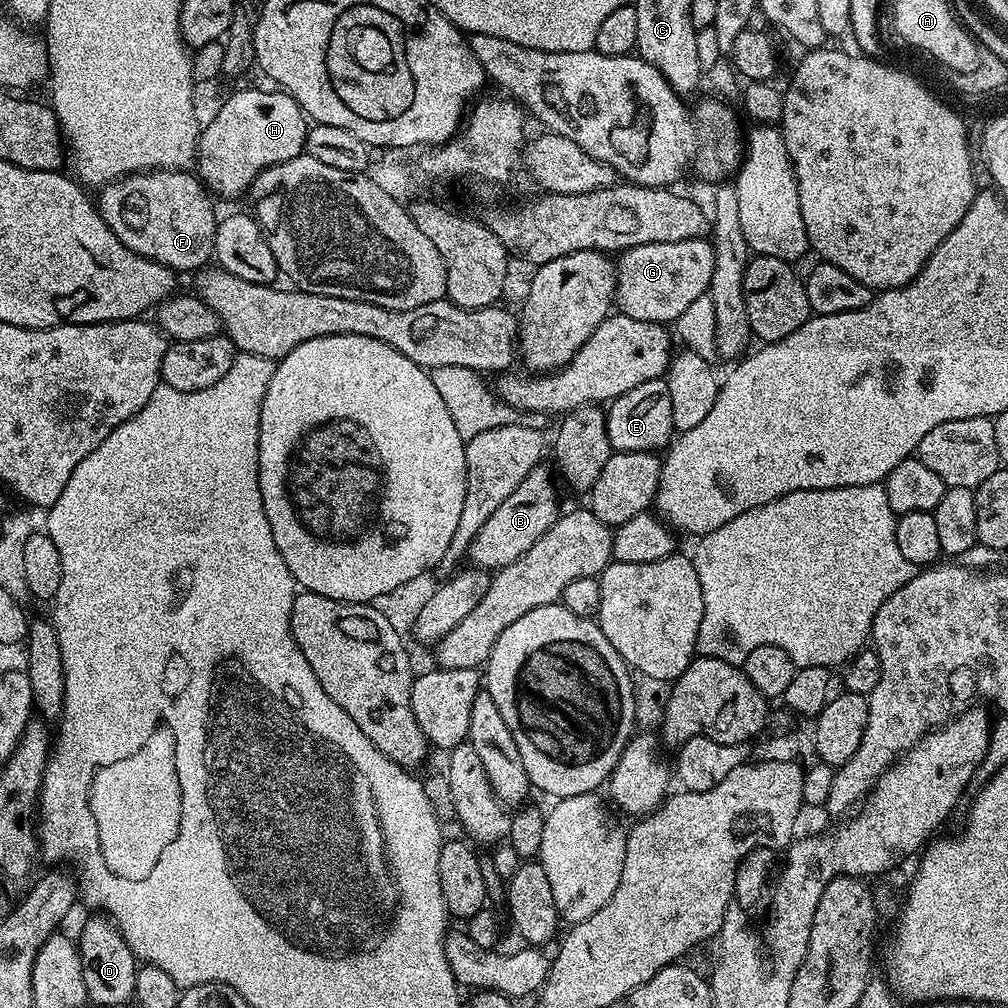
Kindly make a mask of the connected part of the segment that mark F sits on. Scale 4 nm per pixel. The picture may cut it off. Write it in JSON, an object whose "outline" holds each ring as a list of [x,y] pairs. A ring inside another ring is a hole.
{"outline":[[[157,168],[146,172],[133,172],[130,176],[111,180],[109,184],[103,185],[99,192],[100,217],[106,222],[106,226],[110,226],[110,230],[114,230],[114,234],[118,234],[118,238],[126,247],[134,250],[134,254],[164,264],[177,274],[195,273],[213,259],[218,215],[216,216],[216,208],[212,205],[213,197],[191,171]]]}

